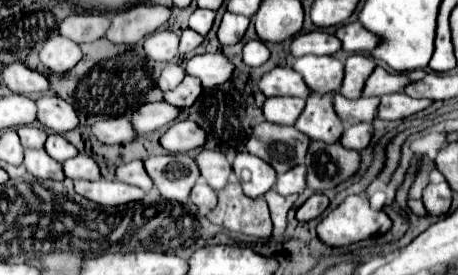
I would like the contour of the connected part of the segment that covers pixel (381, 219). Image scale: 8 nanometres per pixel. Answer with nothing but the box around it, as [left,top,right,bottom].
[317,195,391,247]

